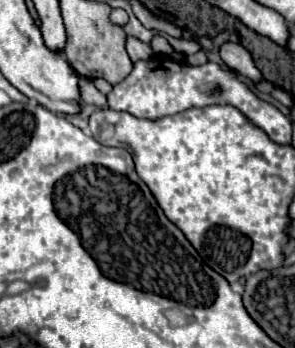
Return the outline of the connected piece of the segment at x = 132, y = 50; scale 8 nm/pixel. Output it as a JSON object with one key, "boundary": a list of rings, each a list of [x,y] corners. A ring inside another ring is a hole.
{"boundary":[[[133,36],[127,38],[127,52],[129,52],[129,58],[131,58],[133,62],[147,60],[147,58],[153,56],[151,46],[145,44],[145,42],[141,42],[141,40],[137,40],[137,38],[133,38]]]}

